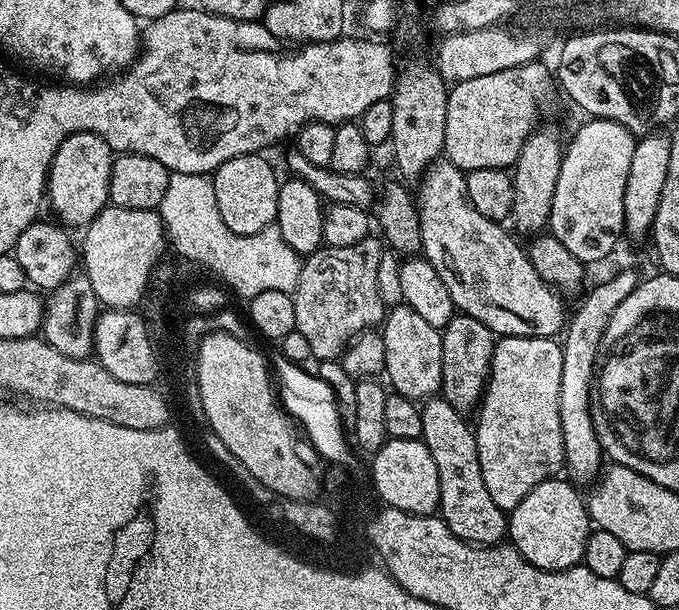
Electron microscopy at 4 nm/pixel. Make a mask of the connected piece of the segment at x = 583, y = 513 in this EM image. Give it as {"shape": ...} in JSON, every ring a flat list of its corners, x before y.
{"shape":[[553,478,534,486,508,516,507,539,512,547,520,551,526,562,551,572,575,568,583,561,590,531,585,497,579,496,567,479,560,479]]}

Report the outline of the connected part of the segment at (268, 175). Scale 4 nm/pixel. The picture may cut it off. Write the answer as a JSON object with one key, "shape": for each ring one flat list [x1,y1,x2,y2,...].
{"shape":[[254,152,235,156,211,173,214,198,218,198,218,214,222,214,222,222,239,236,253,236,276,223,281,181,276,180,276,172,266,157]]}

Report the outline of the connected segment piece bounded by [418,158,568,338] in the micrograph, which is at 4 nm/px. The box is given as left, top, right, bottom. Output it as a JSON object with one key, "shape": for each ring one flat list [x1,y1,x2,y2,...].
{"shape":[[441,158,428,167,419,181,418,207,421,222,421,244,423,257,428,260,450,293,457,311,482,322,496,336,555,337,564,327,568,318,559,291,547,284,534,269,527,251,495,220,486,218,474,210,470,194,466,190,466,175,458,166]]}

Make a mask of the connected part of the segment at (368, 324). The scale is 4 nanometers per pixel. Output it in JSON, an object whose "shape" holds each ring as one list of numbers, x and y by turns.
{"shape":[[368,235,354,246,321,246,301,263,300,281,292,296,294,318,300,316,296,331,310,342,317,361,339,360,356,337,383,321,386,309,378,294,378,258,386,251,375,235]]}

